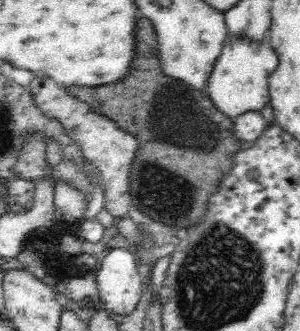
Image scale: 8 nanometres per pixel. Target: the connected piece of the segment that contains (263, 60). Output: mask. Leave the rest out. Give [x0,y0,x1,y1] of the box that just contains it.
[204,32,279,118]

